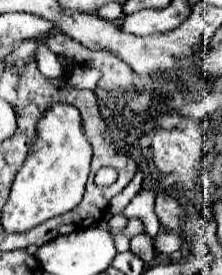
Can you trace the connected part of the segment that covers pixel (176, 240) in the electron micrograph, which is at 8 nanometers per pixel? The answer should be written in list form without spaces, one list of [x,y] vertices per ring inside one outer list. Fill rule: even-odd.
[[[159,233],[154,237],[154,247],[157,251],[169,256],[180,249],[182,239],[176,234]]]

